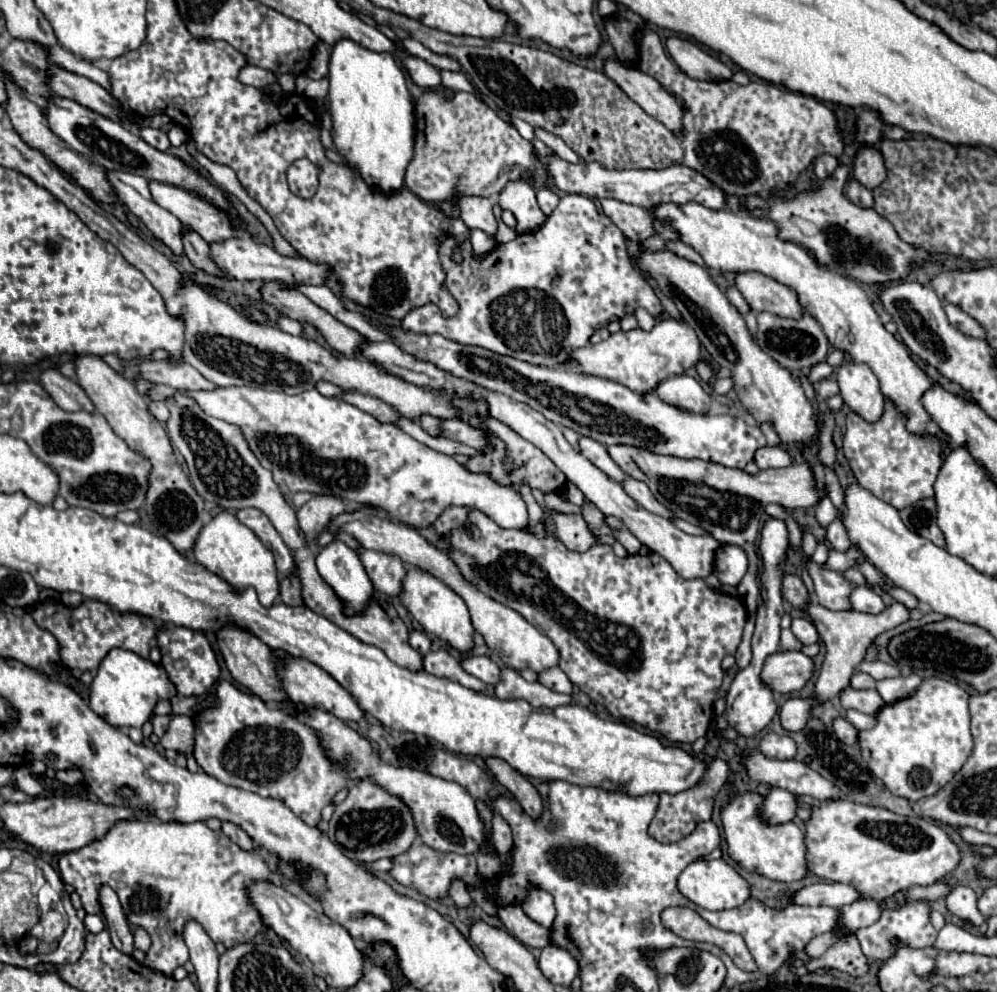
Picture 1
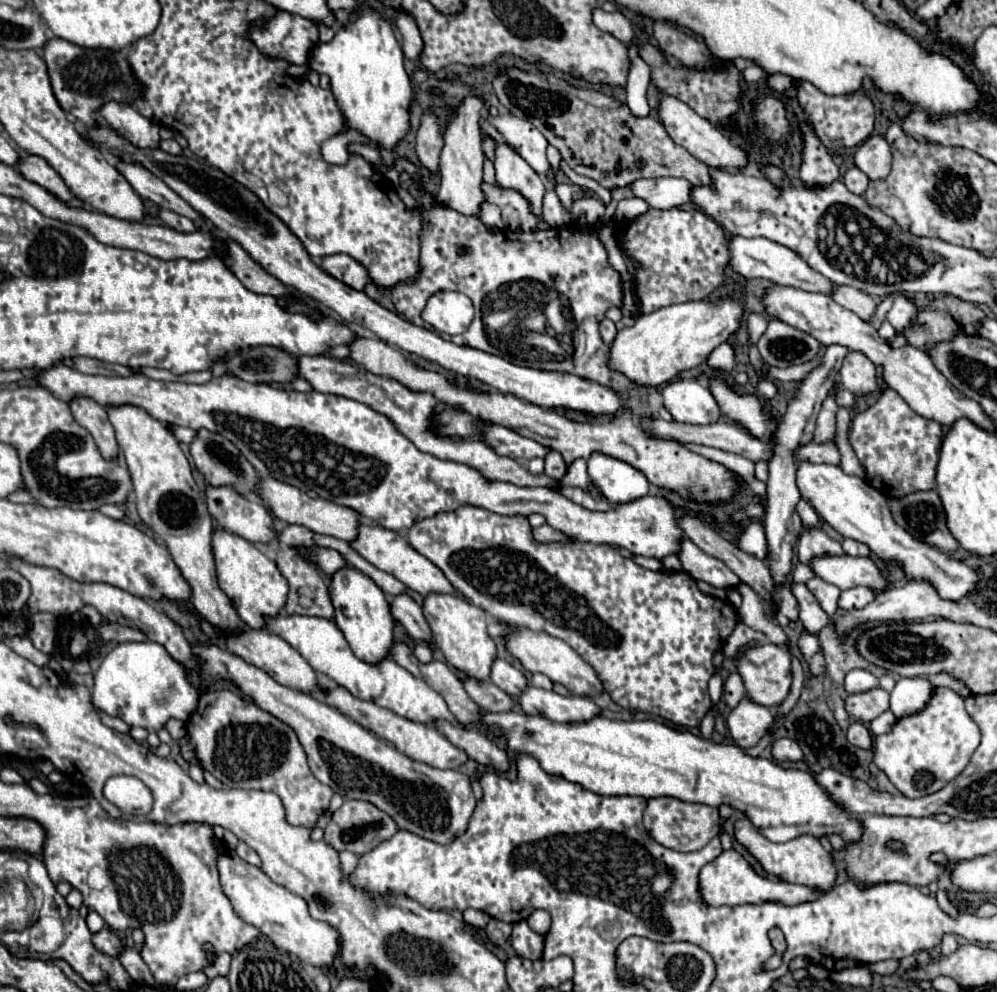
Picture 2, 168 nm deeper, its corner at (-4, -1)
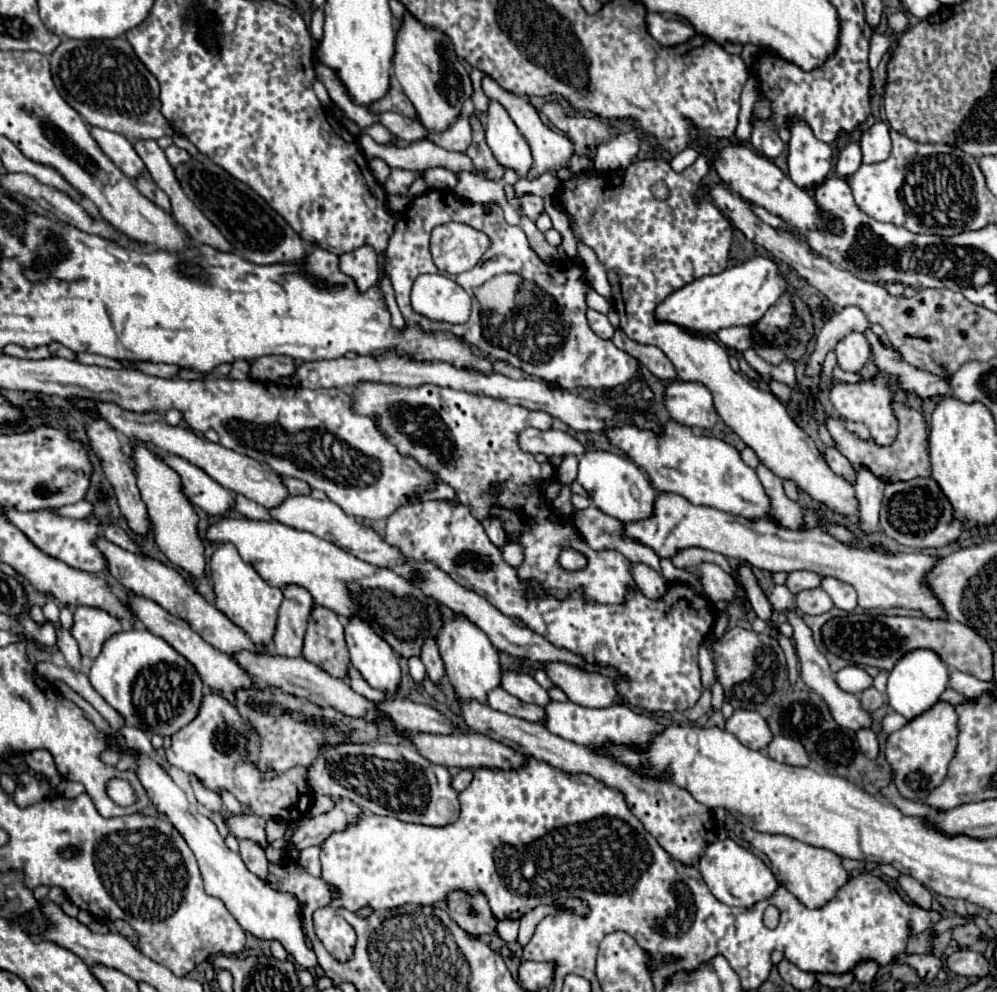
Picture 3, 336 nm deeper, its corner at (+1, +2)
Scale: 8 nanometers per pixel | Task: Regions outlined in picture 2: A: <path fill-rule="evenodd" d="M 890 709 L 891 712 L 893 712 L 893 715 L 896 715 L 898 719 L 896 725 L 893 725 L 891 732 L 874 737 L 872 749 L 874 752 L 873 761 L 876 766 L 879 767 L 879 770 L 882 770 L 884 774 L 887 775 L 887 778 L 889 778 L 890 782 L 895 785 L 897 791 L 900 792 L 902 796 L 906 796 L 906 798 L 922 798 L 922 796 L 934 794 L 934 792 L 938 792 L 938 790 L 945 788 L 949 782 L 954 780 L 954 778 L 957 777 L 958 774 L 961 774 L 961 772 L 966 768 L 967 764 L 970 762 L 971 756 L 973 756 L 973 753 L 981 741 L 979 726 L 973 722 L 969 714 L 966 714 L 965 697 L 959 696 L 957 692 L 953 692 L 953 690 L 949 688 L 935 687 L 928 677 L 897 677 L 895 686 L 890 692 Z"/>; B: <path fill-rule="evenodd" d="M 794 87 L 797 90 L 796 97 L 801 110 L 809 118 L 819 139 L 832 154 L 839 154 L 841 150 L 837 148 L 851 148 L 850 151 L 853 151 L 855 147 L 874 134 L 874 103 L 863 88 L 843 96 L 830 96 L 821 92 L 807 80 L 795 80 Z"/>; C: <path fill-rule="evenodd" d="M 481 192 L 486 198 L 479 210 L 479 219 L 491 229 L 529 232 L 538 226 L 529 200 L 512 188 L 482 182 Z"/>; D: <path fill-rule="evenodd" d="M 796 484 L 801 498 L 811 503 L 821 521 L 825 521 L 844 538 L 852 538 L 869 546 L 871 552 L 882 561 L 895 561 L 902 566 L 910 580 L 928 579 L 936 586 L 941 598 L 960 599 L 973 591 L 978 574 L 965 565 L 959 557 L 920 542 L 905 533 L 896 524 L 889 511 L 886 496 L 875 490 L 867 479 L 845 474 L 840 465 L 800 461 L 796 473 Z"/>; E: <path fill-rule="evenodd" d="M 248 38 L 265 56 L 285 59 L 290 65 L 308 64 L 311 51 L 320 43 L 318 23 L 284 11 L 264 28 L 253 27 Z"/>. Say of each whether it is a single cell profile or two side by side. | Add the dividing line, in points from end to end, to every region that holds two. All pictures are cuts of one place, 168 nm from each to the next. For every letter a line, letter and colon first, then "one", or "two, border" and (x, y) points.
A: two, border (935, 687), (922, 709), (898, 719)
B: one
C: two, border (486, 202), (491, 201), (499, 208), (504, 228)
D: one
E: one

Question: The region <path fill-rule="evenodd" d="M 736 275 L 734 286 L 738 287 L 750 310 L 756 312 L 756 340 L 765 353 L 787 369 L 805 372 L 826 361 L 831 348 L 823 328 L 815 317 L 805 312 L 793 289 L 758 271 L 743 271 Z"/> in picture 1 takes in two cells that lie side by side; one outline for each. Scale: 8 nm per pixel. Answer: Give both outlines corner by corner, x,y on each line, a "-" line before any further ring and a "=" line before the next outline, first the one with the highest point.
758,271
738,272
734,286
756,313
768,312
785,318
801,318
805,313
793,289
=
765,311
756,313
756,316
757,344
779,364
787,369
807,372
813,365
826,361
831,348
823,328
815,317
805,312
801,318
785,318

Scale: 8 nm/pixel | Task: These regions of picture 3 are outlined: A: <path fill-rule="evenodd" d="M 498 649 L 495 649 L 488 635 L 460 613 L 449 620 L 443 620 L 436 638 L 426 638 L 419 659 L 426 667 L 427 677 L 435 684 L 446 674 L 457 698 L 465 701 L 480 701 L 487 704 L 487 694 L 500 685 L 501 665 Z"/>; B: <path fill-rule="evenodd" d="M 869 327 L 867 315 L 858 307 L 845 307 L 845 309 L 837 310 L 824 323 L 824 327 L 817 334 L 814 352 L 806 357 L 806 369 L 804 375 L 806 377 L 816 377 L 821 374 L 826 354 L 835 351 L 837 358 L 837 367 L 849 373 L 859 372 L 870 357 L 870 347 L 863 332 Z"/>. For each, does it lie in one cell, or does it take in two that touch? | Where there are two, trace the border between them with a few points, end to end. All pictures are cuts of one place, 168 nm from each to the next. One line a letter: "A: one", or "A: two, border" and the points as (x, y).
A: two, border (435, 638), (434, 640), (445, 673)
B: two, border (862, 332), (849, 332), (836, 344), (835, 350)

